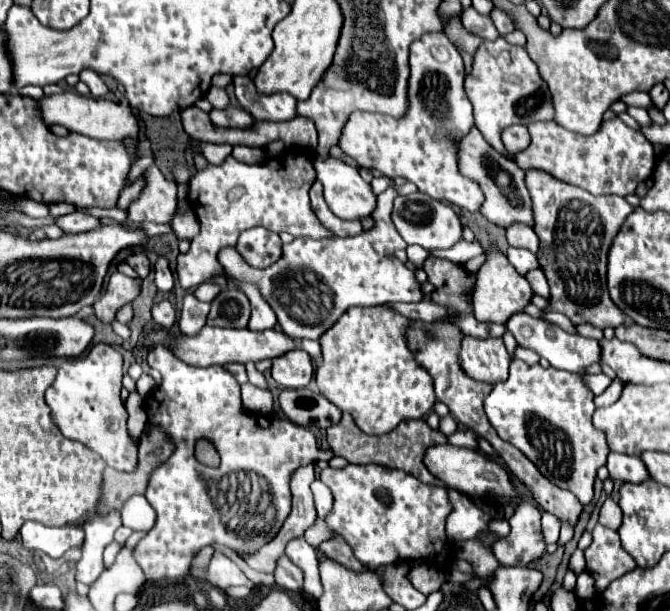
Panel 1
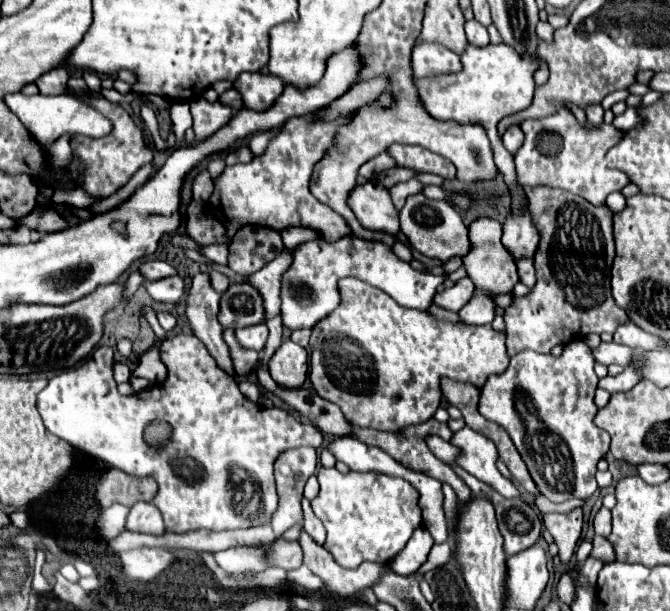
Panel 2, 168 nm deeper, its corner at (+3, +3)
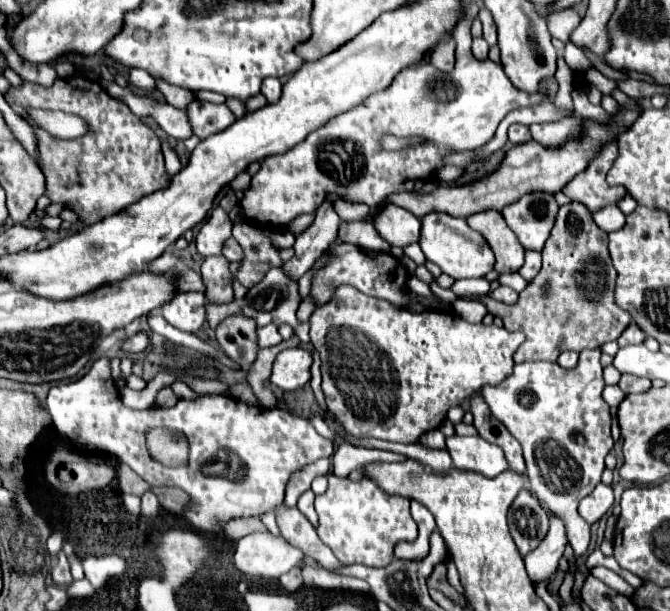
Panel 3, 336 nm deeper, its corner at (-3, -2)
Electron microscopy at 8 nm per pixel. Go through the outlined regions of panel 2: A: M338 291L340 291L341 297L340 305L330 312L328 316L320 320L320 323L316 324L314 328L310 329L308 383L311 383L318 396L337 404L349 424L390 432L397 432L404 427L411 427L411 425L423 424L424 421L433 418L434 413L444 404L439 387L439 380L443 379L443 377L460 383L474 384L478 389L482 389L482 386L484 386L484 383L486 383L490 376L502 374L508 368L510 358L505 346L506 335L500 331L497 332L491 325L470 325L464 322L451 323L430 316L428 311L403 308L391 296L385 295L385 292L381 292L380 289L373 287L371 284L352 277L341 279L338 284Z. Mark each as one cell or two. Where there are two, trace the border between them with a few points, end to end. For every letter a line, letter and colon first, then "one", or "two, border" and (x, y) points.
A: one

